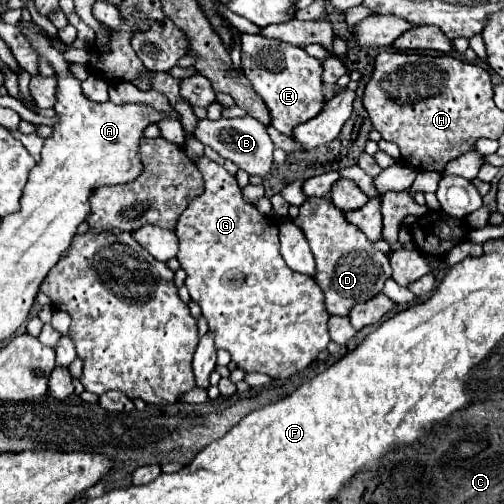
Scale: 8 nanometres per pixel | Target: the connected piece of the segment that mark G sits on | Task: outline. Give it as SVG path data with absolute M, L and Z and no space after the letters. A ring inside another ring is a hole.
M205 155L193 161L205 181L205 191L199 199L193 199L177 221L179 253L177 261L187 273L185 287L191 299L201 307L203 317L209 325L209 333L215 337L215 349L229 351L231 359L245 373L265 373L273 379L287 379L297 371L303 371L317 355L327 349L329 313L325 309L325 299L321 287L313 277L295 273L287 267L279 253L279 227L273 219L259 215L255 205L243 201L237 179L207 159Z

